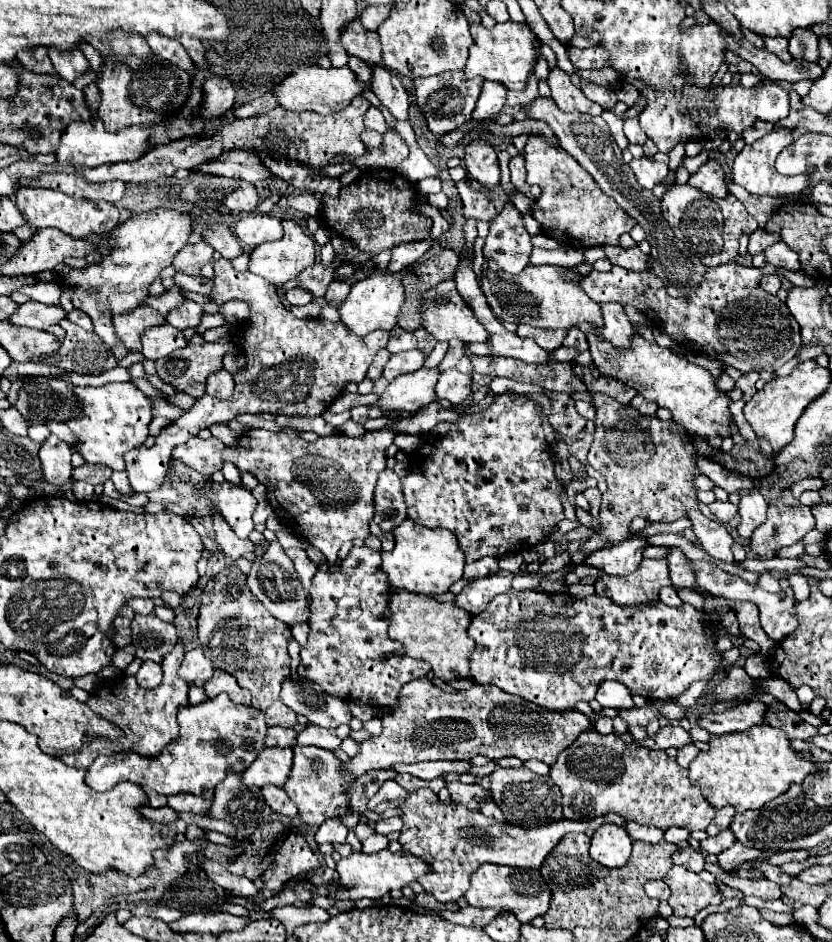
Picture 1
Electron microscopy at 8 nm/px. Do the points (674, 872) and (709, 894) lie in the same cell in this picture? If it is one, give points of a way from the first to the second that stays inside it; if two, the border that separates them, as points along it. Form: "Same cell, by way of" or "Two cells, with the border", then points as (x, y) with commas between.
Same cell, by way of (691, 884)

